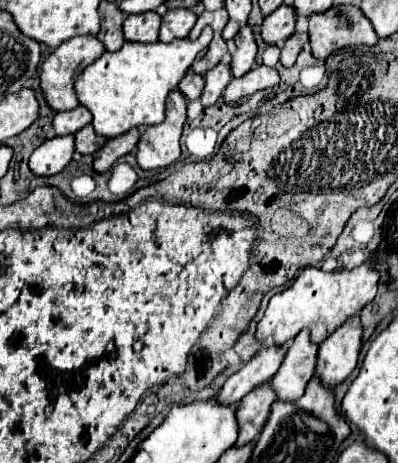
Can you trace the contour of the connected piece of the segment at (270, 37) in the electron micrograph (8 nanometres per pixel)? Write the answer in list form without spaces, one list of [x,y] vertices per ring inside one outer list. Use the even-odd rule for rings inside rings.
[[[278,6],[262,24],[262,38],[266,44],[282,44],[296,28],[296,12],[292,6]]]

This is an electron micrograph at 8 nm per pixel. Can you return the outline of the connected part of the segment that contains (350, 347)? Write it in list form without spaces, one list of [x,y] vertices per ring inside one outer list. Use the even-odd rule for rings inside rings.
[[[352,316],[344,322],[344,326],[340,326],[320,344],[314,376],[320,378],[326,388],[338,386],[352,374],[358,362],[360,338],[360,316]]]

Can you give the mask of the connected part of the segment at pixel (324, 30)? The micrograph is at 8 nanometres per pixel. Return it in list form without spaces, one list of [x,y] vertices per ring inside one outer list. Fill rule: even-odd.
[[[350,4],[332,6],[324,14],[312,14],[308,34],[310,34],[312,54],[316,58],[328,58],[334,50],[340,50],[346,46],[358,46],[358,44],[374,46],[378,42],[376,32],[372,30],[372,22],[368,22],[368,18],[364,18],[364,12],[358,6],[350,6]]]

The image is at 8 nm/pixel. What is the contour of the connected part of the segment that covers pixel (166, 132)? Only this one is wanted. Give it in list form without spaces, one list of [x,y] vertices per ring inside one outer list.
[[[172,90],[166,102],[166,120],[160,126],[146,126],[138,142],[138,166],[154,170],[176,162],[182,154],[180,136],[186,124],[186,98]]]

